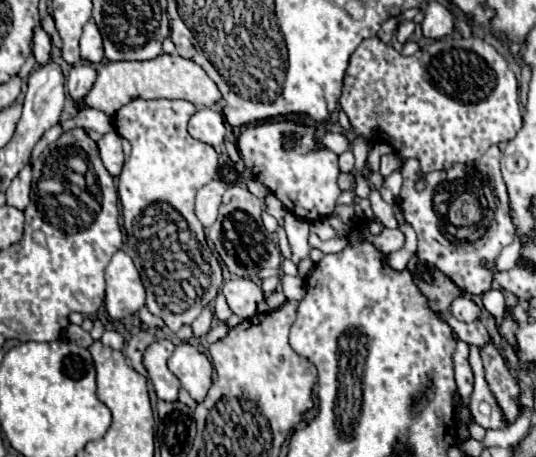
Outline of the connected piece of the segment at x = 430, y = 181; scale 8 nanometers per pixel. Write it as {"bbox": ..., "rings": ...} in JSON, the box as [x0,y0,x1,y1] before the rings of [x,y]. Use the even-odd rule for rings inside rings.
{"bbox":[398,146,514,294],"rings":[[[492,146],[480,160],[470,164],[452,166],[452,170],[438,170],[424,174],[420,170],[420,164],[410,158],[402,162],[402,190],[398,196],[398,206],[404,214],[404,220],[414,228],[418,236],[418,250],[416,256],[422,262],[428,262],[436,266],[442,274],[446,274],[458,288],[470,294],[484,294],[492,288],[492,272],[490,268],[482,268],[480,260],[488,260],[490,264],[496,262],[500,250],[508,246],[514,240],[514,224],[510,218],[510,202],[508,192],[504,186],[504,180],[500,176],[500,150],[498,146]],[[424,180],[424,190],[416,190],[416,184]]]}

